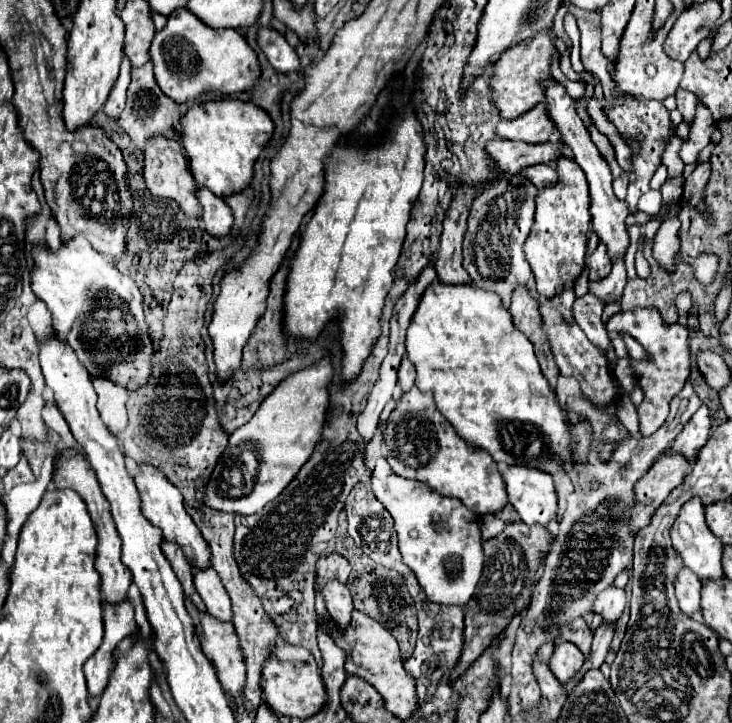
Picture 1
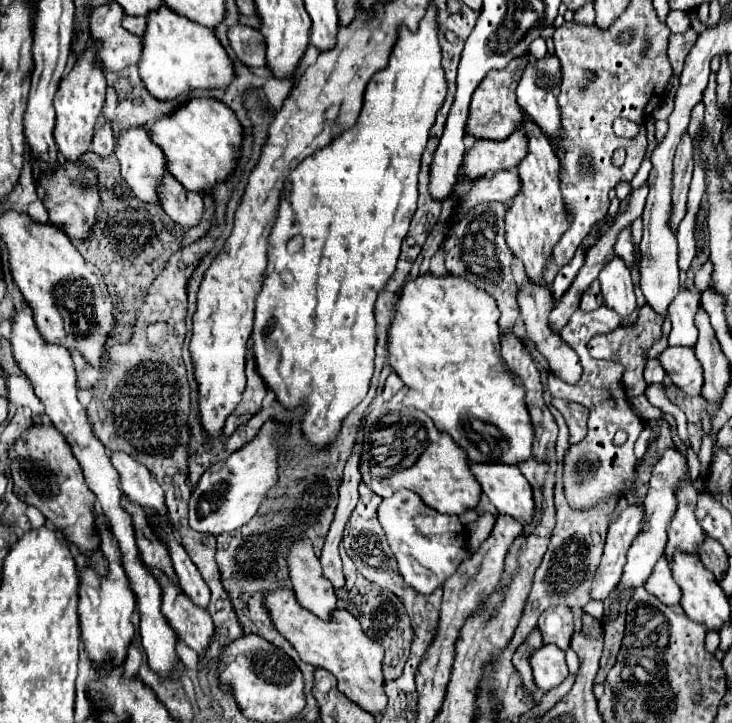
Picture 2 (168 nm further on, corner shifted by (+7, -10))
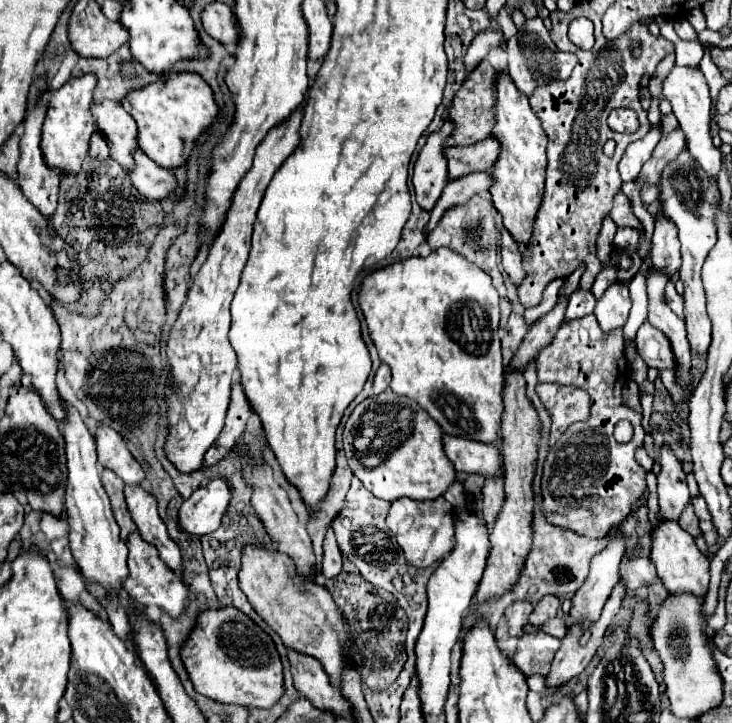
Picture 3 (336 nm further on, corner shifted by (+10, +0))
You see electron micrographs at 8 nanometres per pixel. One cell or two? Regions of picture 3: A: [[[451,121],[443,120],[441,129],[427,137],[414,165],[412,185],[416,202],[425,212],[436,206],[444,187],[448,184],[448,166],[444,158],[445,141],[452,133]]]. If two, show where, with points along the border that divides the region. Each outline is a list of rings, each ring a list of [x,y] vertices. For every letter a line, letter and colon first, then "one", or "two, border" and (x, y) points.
A: one

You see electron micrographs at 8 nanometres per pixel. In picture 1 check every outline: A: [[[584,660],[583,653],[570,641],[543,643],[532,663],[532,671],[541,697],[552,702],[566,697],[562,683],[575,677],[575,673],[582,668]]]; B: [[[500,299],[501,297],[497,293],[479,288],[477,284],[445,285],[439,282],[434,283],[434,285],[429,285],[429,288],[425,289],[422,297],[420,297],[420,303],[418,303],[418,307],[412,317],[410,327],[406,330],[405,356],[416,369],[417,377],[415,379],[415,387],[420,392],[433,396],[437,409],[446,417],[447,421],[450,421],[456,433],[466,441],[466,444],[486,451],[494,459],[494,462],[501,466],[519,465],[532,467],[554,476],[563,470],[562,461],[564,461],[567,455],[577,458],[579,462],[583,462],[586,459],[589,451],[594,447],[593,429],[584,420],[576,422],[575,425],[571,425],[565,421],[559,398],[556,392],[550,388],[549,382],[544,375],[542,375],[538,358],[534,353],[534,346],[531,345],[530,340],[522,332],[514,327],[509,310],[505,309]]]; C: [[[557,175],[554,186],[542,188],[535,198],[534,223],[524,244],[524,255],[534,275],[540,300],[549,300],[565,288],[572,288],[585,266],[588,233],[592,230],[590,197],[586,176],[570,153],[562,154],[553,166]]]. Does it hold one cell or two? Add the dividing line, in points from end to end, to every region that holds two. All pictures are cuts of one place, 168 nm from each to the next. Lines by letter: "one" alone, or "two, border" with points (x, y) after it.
A: two, border (555, 644), (547, 665), (552, 674), (561, 683)
B: one
C: one

